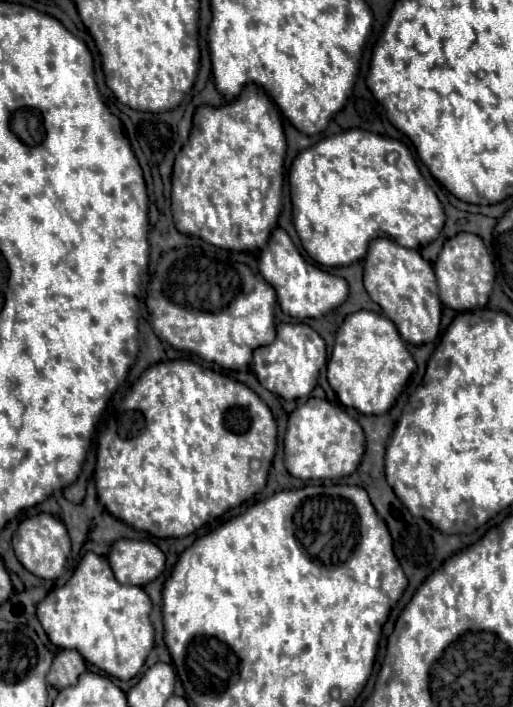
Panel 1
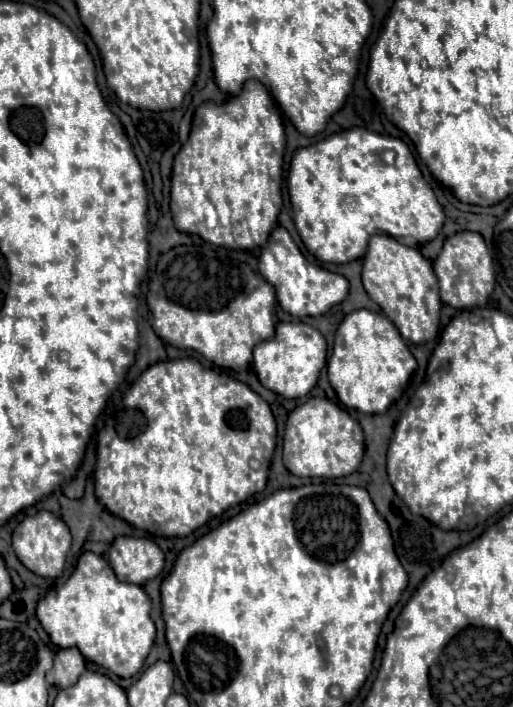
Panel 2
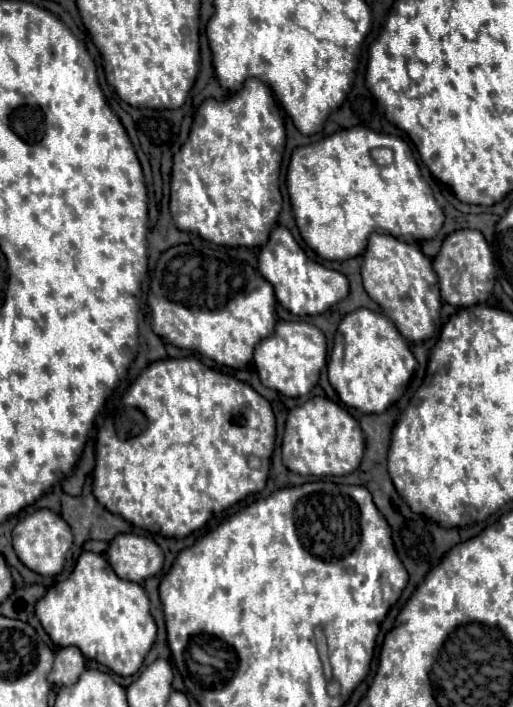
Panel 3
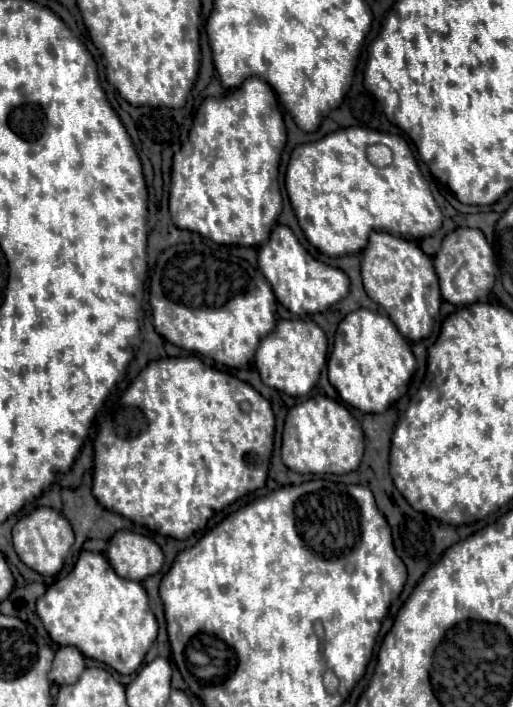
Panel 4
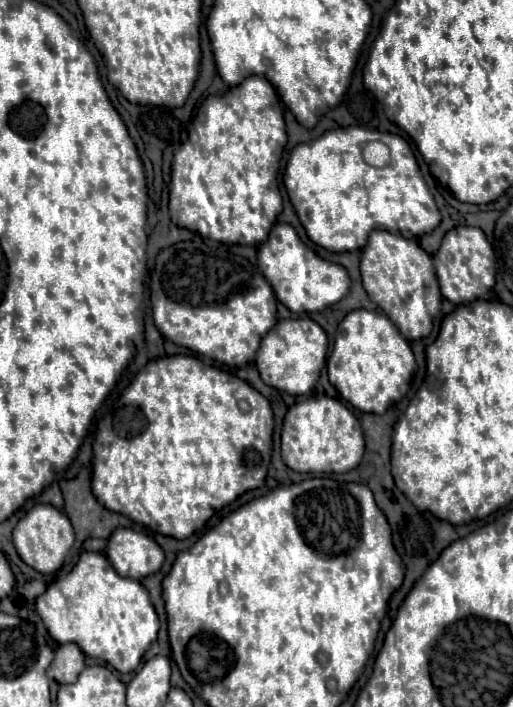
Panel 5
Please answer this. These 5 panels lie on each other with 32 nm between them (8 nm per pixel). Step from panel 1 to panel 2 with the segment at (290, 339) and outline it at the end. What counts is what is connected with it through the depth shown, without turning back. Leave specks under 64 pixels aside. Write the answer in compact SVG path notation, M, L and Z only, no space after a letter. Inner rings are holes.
M280 322L274 338L254 348L254 368L262 386L284 398L302 398L316 386L320 370L326 366L326 356L326 340L316 328L304 322Z

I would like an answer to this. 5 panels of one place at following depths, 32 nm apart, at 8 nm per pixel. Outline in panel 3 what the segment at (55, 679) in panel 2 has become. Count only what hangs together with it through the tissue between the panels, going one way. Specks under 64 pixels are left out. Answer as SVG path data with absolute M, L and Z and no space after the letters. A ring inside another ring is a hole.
M74 646L60 648L56 652L54 668L48 674L48 682L54 686L70 686L78 680L78 676L86 670L86 660L82 652Z

